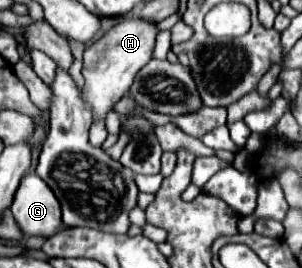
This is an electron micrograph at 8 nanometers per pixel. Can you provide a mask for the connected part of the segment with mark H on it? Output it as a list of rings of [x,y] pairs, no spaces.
[[[129,17],[129,19],[123,19],[119,25],[115,25],[91,47],[87,47],[85,59],[83,59],[83,79],[85,79],[83,101],[93,115],[93,121],[103,121],[105,115],[113,111],[115,103],[129,93],[129,87],[133,85],[135,75],[151,59],[155,37],[157,37],[155,25],[147,21],[139,21],[139,17]]]

